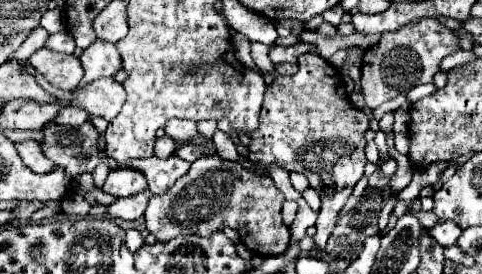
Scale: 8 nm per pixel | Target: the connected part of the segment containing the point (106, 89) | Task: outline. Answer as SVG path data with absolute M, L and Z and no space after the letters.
M113 78L91 82L83 90L73 90L73 100L59 100L61 106L81 106L91 116L103 116L107 122L119 114L125 102L125 90Z

